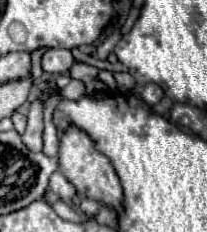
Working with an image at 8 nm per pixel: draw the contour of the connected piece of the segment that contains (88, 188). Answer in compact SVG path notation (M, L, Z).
M69 126L67 130L63 130L59 134L59 170L65 174L65 178L77 188L77 192L85 198L91 198L91 200L99 200L107 206L113 206L117 210L121 210L121 196L123 196L123 190L121 190L121 184L119 184L119 176L115 174L111 162L107 156L103 156L91 136L75 126Z

